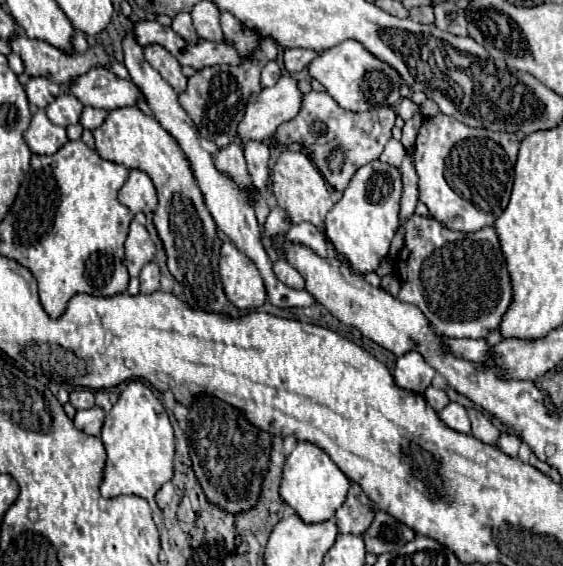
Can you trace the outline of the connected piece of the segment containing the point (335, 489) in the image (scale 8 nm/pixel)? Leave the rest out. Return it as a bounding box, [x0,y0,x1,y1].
[281,442,349,524]

